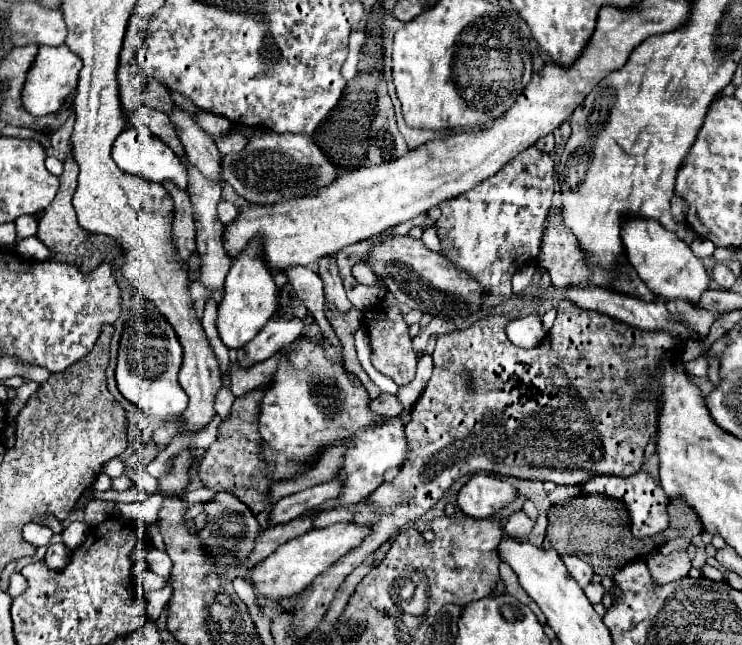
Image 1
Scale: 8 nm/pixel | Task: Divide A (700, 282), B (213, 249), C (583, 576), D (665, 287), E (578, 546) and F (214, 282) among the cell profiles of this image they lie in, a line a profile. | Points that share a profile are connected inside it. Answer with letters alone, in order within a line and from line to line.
A D
B F
C
E

